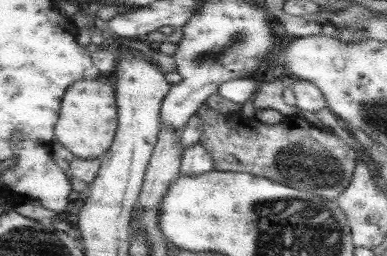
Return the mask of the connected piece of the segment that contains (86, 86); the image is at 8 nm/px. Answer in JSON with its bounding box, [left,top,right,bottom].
[53,78,116,159]

